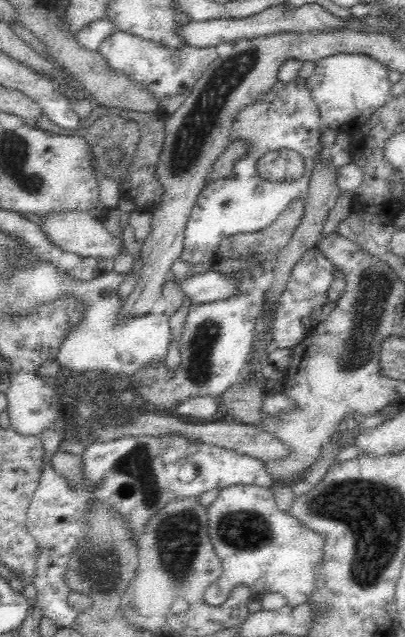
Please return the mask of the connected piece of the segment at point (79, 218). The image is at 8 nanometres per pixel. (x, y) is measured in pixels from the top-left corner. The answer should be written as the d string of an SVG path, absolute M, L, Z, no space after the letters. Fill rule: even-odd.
M60 212L50 214L46 218L37 219L47 237L62 250L79 257L92 257L96 260L114 260L120 253L126 251L123 239L114 235L102 224L102 219L91 212Z

